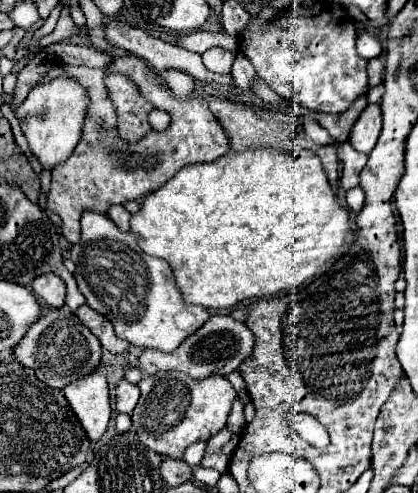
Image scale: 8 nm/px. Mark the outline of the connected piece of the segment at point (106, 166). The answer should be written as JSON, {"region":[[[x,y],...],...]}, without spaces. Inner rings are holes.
{"region":[[[121,55],[115,57],[115,63],[107,69],[89,69],[89,67],[69,67],[63,63],[53,63],[49,75],[41,81],[47,83],[47,79],[55,79],[57,75],[69,75],[75,77],[85,85],[89,91],[91,103],[85,117],[85,129],[83,137],[77,143],[73,155],[53,167],[51,175],[51,189],[47,207],[55,211],[63,219],[63,235],[69,243],[79,243],[81,237],[81,215],[85,211],[95,213],[107,213],[111,205],[121,205],[125,201],[141,201],[147,193],[157,191],[163,187],[177,171],[181,171],[185,165],[191,163],[205,163],[215,161],[217,157],[229,153],[229,137],[225,129],[221,127],[219,119],[209,111],[209,103],[203,95],[195,95],[189,101],[187,99],[175,99],[165,85],[159,83],[157,75],[147,69],[143,59],[137,59],[133,55]],[[119,71],[127,77],[131,77],[137,87],[141,89],[141,95],[153,103],[157,109],[165,109],[171,115],[171,125],[167,131],[151,131],[145,135],[139,143],[125,143],[117,135],[117,119],[113,111],[113,103],[107,97],[103,75]]]}

